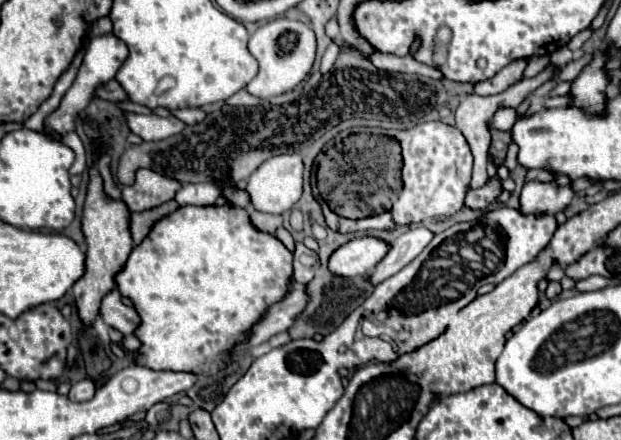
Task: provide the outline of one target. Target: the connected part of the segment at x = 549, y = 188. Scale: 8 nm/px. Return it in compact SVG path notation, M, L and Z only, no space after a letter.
M553 173L553 183L543 183L543 181L529 181L523 187L521 193L521 211L527 213L551 213L555 215L557 211L563 211L571 199L575 197L571 189L571 179L567 175Z

